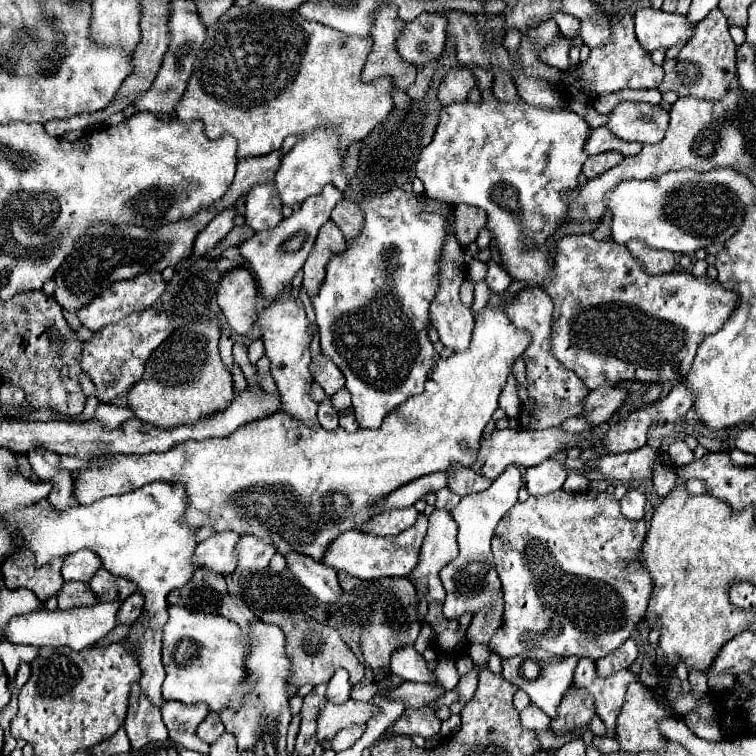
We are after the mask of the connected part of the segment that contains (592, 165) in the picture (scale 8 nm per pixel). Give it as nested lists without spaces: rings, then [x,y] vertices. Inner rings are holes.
[[[605,151],[605,153],[595,155],[595,157],[589,157],[589,159],[585,161],[585,165],[583,165],[583,175],[585,175],[587,179],[593,179],[593,177],[605,173],[607,169],[619,165],[621,161],[623,161],[623,155],[621,155],[621,153],[617,153],[617,151],[609,151],[609,153],[607,153],[607,151]]]

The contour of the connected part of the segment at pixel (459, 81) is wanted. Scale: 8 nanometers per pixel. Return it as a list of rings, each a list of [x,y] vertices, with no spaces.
[[[461,67],[461,69],[449,71],[439,85],[439,95],[437,95],[439,103],[449,105],[455,101],[465,101],[473,85],[475,85],[475,75],[471,69]]]

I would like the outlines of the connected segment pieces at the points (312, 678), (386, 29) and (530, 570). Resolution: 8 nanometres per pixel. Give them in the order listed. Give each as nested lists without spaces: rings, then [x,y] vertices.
[[[267,611],[261,617],[265,623],[277,625],[287,635],[287,657],[291,659],[291,677],[289,683],[295,687],[301,687],[305,683],[319,685],[327,683],[335,669],[345,667],[349,671],[349,681],[355,685],[363,679],[365,667],[357,661],[355,653],[347,647],[347,643],[339,637],[339,633],[333,627],[321,625],[315,619],[303,615],[303,613],[287,613],[287,611]]]
[[[383,5],[375,13],[371,27],[373,49],[363,67],[363,81],[373,81],[381,75],[389,75],[395,81],[395,87],[405,91],[415,81],[415,67],[405,63],[397,53],[397,39],[403,31],[405,21],[397,19],[397,7]]]
[[[559,489],[545,497],[529,495],[527,501],[517,501],[497,523],[491,539],[505,599],[503,625],[493,635],[491,651],[509,659],[539,647],[557,657],[577,655],[597,661],[623,645],[643,619],[651,597],[651,577],[633,561],[641,551],[645,533],[645,521],[625,519],[619,501],[609,493],[567,493]]]

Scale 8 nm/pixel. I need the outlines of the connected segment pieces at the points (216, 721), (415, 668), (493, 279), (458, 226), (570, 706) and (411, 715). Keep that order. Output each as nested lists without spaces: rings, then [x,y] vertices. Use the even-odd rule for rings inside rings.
[[[209,713],[203,719],[203,723],[199,723],[199,727],[197,727],[197,735],[209,745],[215,743],[223,733],[225,733],[225,727],[223,727],[223,723],[221,723],[217,713]]]
[[[413,647],[397,649],[391,655],[391,673],[401,677],[403,681],[421,681],[421,683],[437,683],[433,673],[427,669],[423,655],[419,655]]]
[[[489,259],[487,261],[487,277],[485,277],[485,281],[487,281],[487,285],[489,285],[489,289],[493,291],[493,293],[503,293],[507,287],[509,287],[509,283],[511,283],[511,279],[509,279],[509,275],[505,273],[505,269],[501,267],[501,265],[497,265],[493,259]]]
[[[455,205],[453,215],[455,215],[455,237],[463,247],[477,239],[477,233],[487,223],[485,211],[471,205]]]
[[[575,687],[573,693],[569,693],[561,699],[561,703],[557,707],[557,717],[551,719],[549,731],[563,733],[573,727],[583,727],[591,721],[593,715],[595,715],[593,699],[589,697],[589,693]]]
[[[405,709],[403,715],[393,723],[395,735],[421,735],[425,739],[433,737],[441,729],[441,721],[435,717],[433,709]]]

